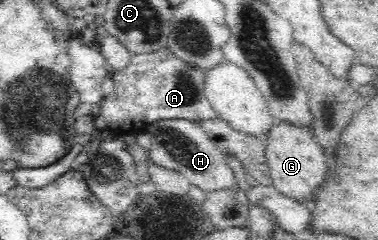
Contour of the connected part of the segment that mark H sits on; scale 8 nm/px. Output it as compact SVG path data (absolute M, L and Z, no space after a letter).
M166 120L149 125L145 132L150 137L150 161L155 165L176 171L187 178L191 185L199 187L203 193L240 189L221 149L210 139L200 122Z

